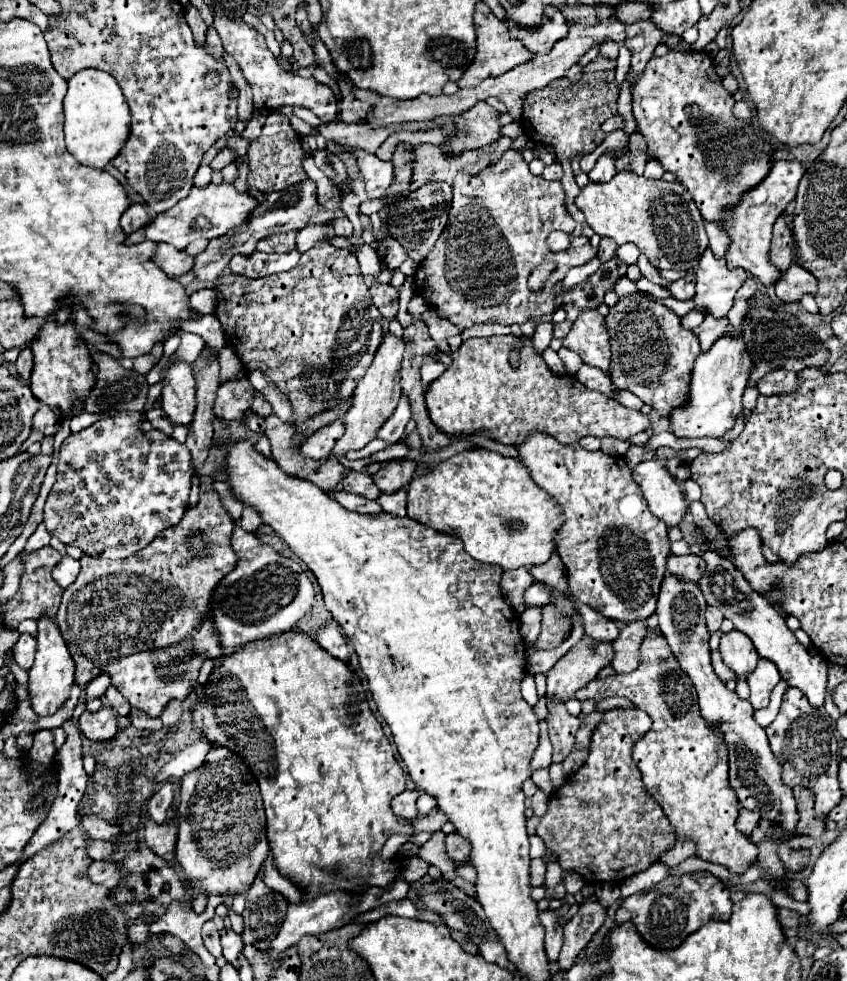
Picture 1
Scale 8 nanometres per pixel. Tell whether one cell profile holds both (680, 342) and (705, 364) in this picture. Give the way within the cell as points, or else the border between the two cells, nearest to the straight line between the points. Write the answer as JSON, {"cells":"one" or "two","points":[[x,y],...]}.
{"cells":"two","points":[[687,399],[687,396],[690,394],[690,375],[692,375],[694,368],[694,359],[697,359],[697,356],[702,354],[702,352]]}

